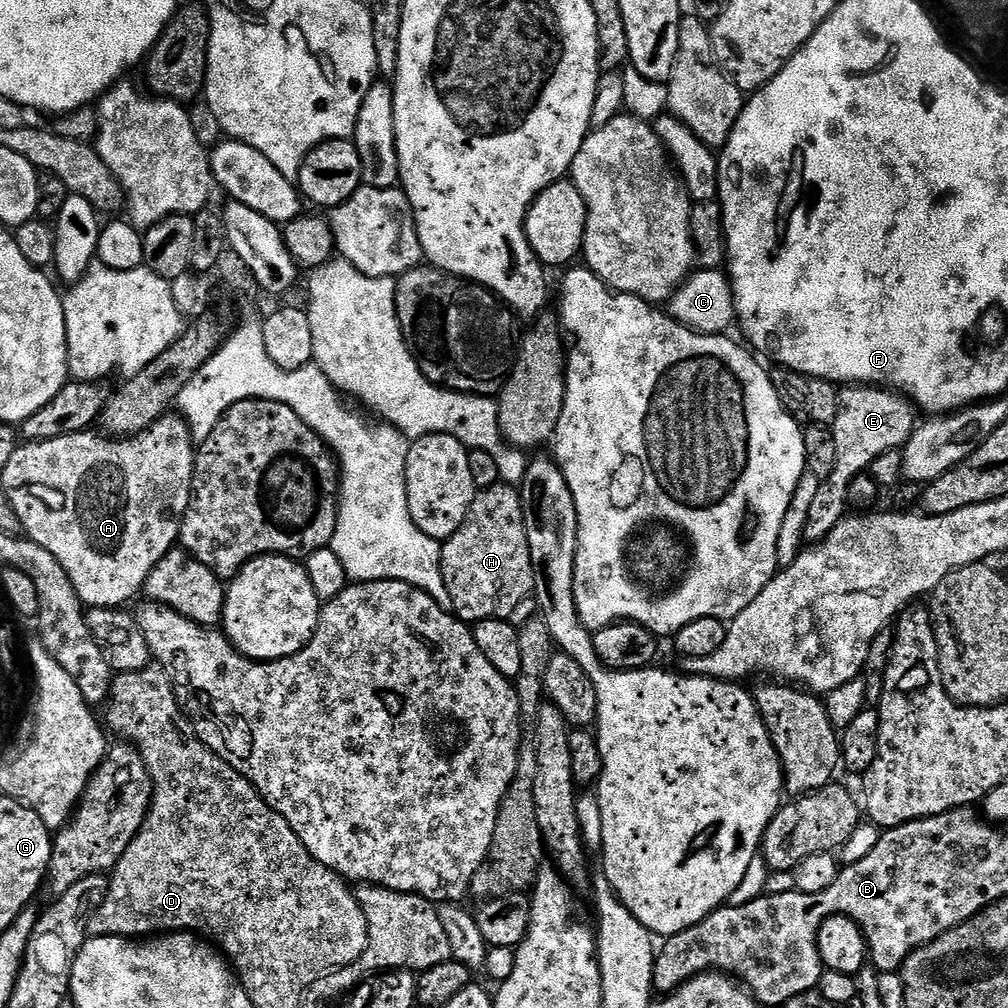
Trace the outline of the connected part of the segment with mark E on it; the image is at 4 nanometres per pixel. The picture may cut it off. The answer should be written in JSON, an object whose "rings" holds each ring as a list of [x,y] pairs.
{"rings":[[[849,384],[841,387],[839,394],[838,414],[830,425],[834,446],[838,446],[838,463],[830,478],[820,481],[818,495],[810,506],[808,525],[804,528],[804,539],[808,542],[826,539],[830,530],[844,520],[850,508],[850,482],[854,482],[856,476],[867,473],[878,454],[895,448],[903,449],[918,427],[918,412],[912,401],[891,388],[875,384]]]}

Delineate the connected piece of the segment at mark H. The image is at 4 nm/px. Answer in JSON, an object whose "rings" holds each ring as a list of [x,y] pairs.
{"rings":[[[503,482],[494,488],[477,491],[474,502],[466,514],[466,522],[440,549],[440,569],[450,594],[451,611],[465,624],[474,626],[480,620],[507,620],[518,604],[533,595],[536,575],[530,554],[530,542],[524,529],[524,504],[515,487]]]}

